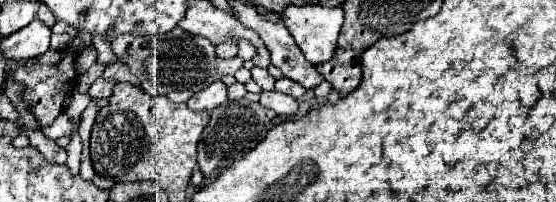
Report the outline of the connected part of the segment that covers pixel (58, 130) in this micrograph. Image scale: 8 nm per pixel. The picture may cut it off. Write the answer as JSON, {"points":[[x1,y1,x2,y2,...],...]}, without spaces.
{"points":[[61,114,61,116,57,116,57,120,55,120,49,128,43,130,43,134,55,140,55,138,59,138,59,136,71,136,71,130,73,130,73,128,75,128,75,126,73,126,73,122,67,118,67,114]]}

